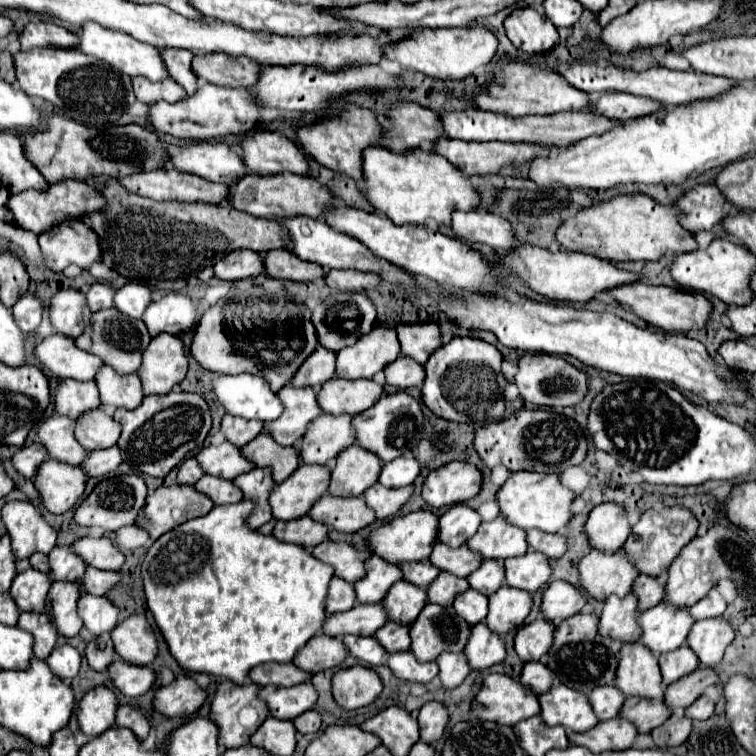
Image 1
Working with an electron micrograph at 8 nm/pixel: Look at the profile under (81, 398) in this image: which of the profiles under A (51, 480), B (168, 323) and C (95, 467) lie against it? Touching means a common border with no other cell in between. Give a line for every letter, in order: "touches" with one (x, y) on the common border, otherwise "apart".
A: apart
B: apart
C: apart

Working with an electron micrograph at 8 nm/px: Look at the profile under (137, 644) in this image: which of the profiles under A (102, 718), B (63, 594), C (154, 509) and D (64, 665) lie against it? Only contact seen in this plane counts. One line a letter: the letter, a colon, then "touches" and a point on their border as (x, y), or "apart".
A: apart
B: apart
C: apart
D: apart

